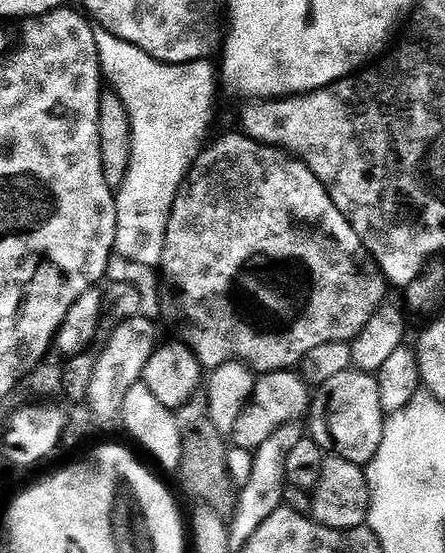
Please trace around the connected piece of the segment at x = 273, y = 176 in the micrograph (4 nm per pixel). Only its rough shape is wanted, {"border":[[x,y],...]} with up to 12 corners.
{"border":[[226,134],[160,257],[203,367],[349,343],[388,291],[324,184]]}

